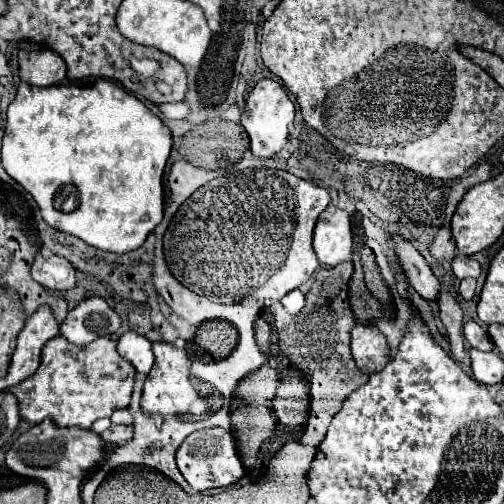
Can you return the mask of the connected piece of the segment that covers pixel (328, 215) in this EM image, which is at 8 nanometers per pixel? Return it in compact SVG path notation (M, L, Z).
M329 205L317 219L313 233L313 249L325 267L349 261L353 253L351 217L347 211Z

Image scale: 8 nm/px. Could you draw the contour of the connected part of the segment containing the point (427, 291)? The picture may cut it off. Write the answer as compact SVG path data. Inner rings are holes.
M393 233L393 239L395 239L395 253L397 253L397 259L399 263L403 265L403 269L407 271L407 277L409 277L409 283L415 287L415 291L431 301L431 299L437 299L439 295L439 279L435 277L431 265L423 259L423 255L409 243L405 241L401 235Z

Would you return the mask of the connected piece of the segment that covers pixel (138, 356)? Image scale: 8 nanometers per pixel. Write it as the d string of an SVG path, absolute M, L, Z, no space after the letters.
M127 331L119 337L117 349L121 357L133 363L137 373L147 375L149 369L153 367L153 351L151 351L151 341L135 331Z

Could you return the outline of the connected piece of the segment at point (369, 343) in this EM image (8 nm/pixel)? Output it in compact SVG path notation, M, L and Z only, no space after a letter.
M357 323L351 329L351 353L357 367L371 375L389 363L389 345L377 325Z

